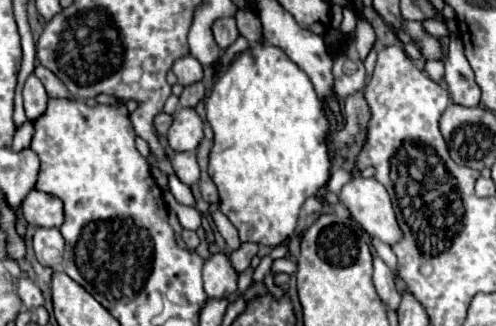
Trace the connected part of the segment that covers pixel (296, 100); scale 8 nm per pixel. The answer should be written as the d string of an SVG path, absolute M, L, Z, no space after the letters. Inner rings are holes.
M263 38L259 43L259 48L248 49L252 62L238 64L236 58L214 82L212 92L206 98L206 120L214 132L208 174L220 194L220 212L234 224L240 240L278 246L294 234L304 200L314 196L330 178L330 158L326 148L328 120L310 78L288 60L283 50L267 44Z

